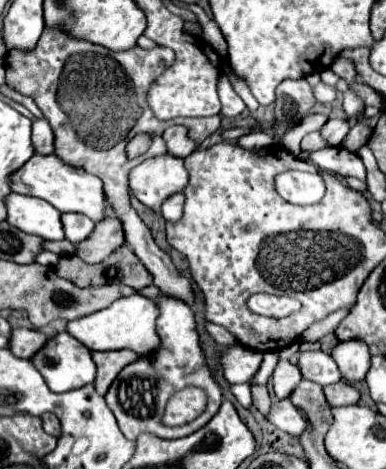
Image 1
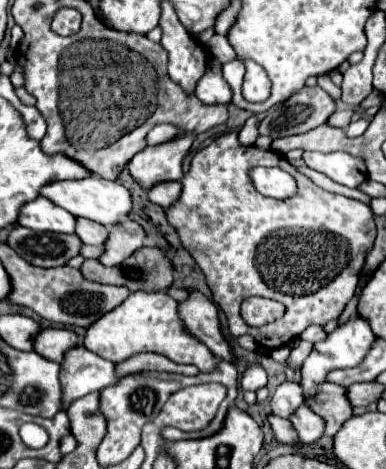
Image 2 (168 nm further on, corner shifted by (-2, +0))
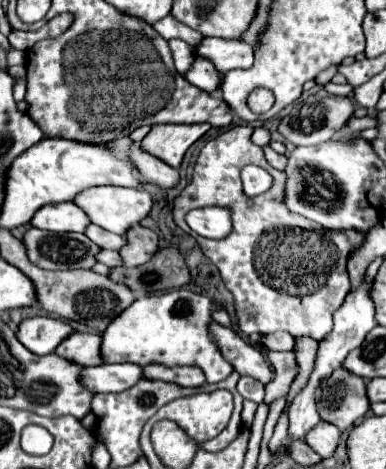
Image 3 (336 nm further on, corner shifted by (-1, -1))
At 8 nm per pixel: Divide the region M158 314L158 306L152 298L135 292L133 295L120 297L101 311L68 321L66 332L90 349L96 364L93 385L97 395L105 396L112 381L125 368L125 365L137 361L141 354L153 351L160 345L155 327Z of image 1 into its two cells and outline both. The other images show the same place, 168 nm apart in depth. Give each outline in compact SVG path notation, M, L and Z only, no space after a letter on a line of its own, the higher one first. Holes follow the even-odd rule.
M135 292L133 295L120 297L101 311L68 321L66 332L81 341L90 352L131 350L134 353L146 354L160 345L155 327L158 314L158 306L152 298Z
M131 350L93 351L93 361L96 364L96 376L93 382L97 395L105 396L112 381L125 365L137 361L141 354Z

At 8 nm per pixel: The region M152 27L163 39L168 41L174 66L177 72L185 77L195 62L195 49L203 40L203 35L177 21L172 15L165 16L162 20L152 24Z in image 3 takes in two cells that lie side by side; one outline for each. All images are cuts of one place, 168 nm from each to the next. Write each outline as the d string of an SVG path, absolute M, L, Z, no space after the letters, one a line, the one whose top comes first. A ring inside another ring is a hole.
M167 15L162 20L152 24L154 30L163 38L171 40L172 38L183 40L197 49L200 41L203 40L203 35L201 35L196 30L189 28L186 24L182 24L177 21L172 15Z
M175 38L168 40L168 46L172 52L172 58L177 72L185 77L185 74L191 69L191 65L195 62L195 48L187 44L187 42Z

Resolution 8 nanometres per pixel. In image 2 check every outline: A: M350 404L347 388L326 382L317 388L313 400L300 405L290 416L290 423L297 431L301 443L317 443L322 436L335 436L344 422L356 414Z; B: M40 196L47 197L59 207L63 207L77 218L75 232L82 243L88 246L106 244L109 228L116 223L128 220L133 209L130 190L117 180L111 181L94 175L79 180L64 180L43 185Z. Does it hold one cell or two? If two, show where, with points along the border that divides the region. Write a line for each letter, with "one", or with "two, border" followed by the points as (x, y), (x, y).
A: two, border (308, 402), (308, 405), (323, 420), (325, 434)
B: two, border (77, 218), (88, 218), (108, 228)

